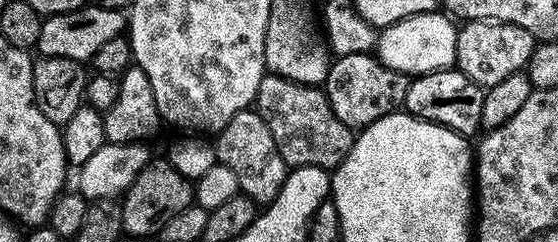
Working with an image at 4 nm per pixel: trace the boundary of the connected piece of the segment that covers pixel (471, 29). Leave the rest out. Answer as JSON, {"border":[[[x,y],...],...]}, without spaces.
{"border":[[[467,22],[459,29],[456,40],[456,69],[483,88],[500,84],[508,76],[525,71],[534,52],[532,32],[503,22]]]}

